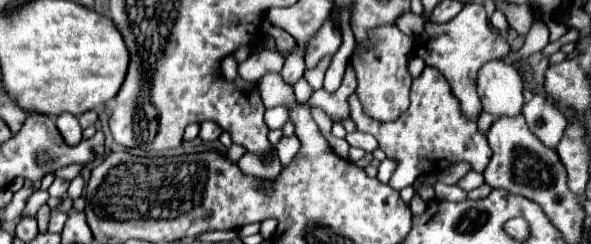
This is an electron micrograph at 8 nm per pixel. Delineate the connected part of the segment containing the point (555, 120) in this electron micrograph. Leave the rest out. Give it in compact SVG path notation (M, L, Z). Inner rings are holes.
M535 95L525 107L523 115L527 119L529 129L547 145L547 147L557 147L561 141L565 127L567 127L567 117L549 105L543 95Z

